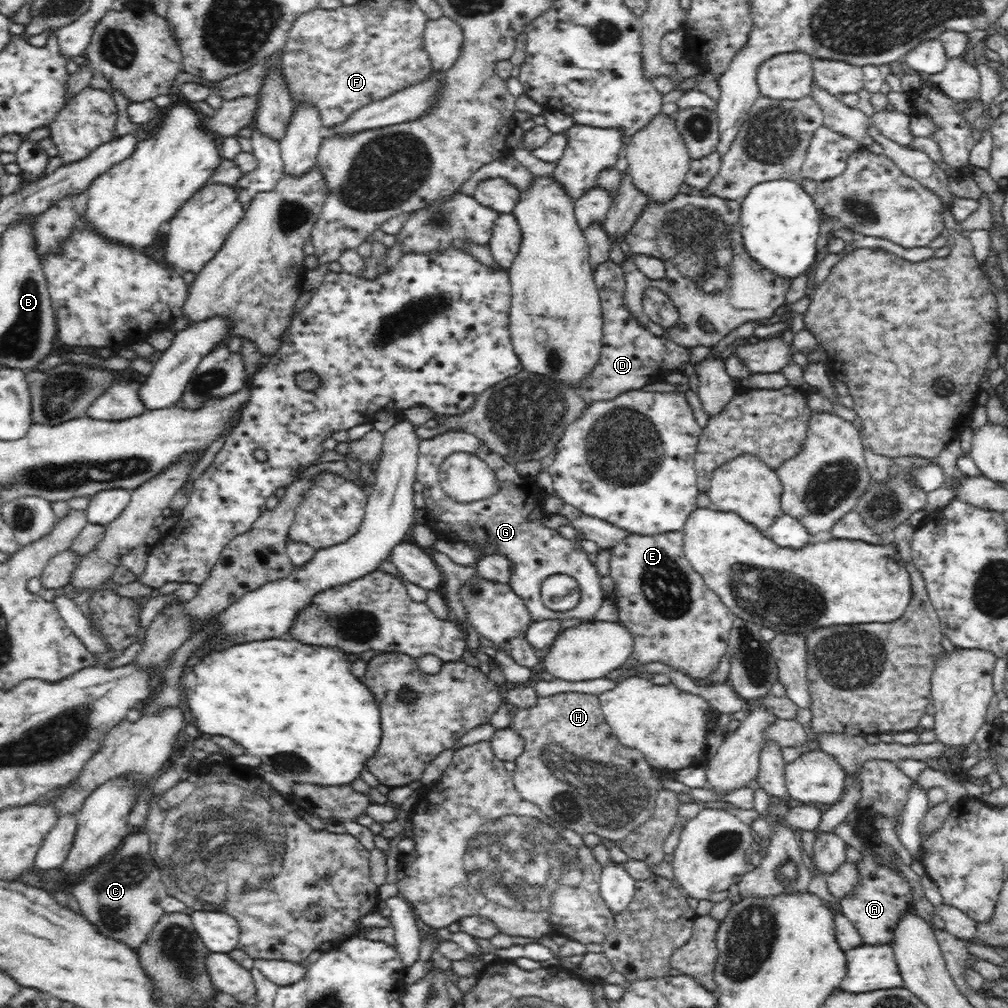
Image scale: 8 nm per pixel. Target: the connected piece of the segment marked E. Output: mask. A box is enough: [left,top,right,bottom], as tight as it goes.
[609,531,735,680]

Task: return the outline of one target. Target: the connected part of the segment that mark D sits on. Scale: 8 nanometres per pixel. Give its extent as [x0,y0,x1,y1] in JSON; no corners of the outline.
[578,263,690,404]

